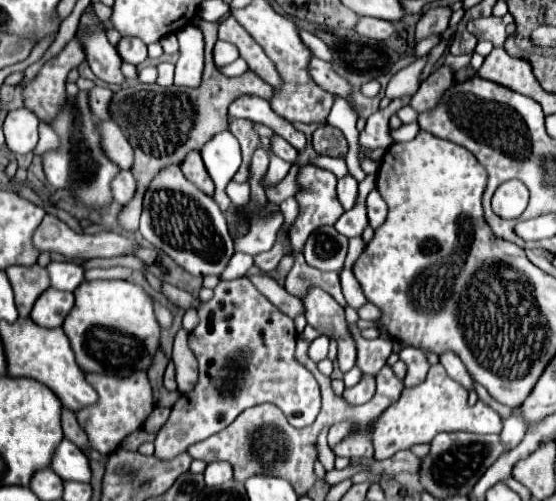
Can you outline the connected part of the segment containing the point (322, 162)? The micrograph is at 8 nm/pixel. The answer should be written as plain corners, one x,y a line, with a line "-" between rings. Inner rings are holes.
321,156
315,160
312,160
310,164
333,172
338,179
344,177
348,173
346,162
342,158

